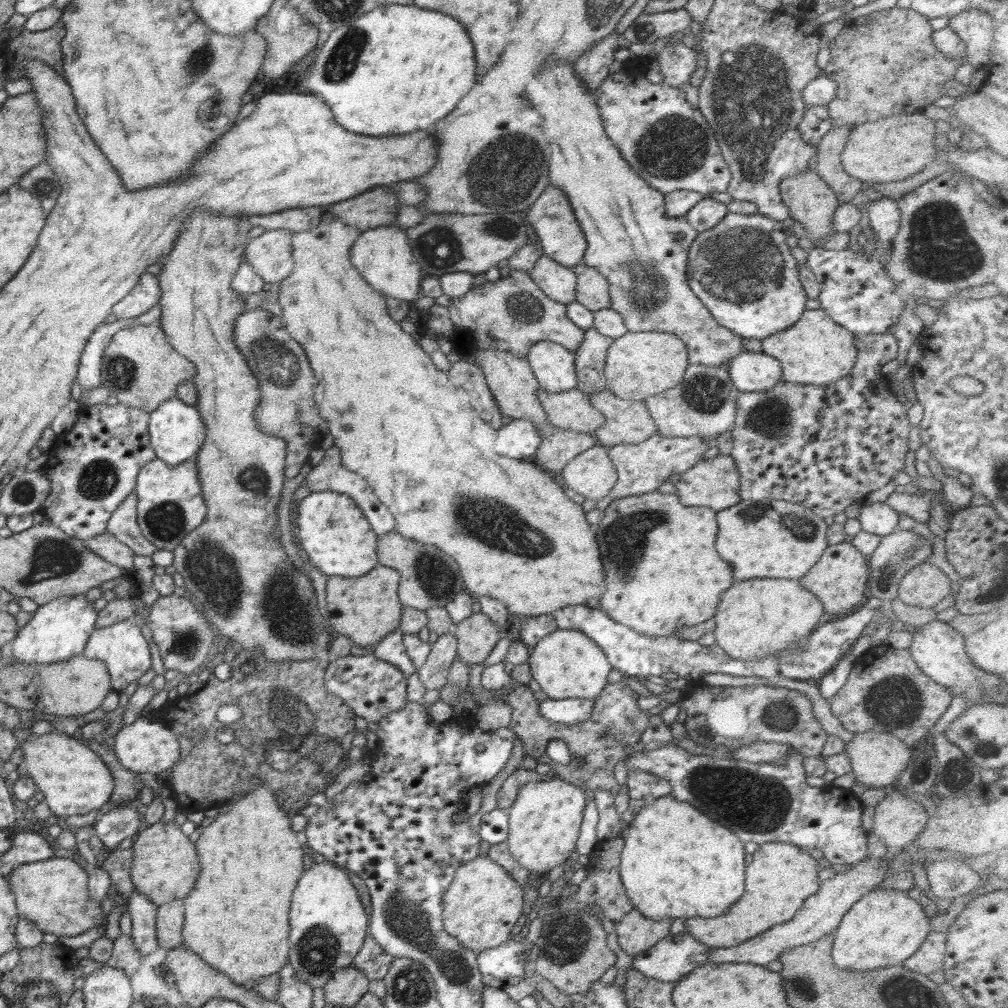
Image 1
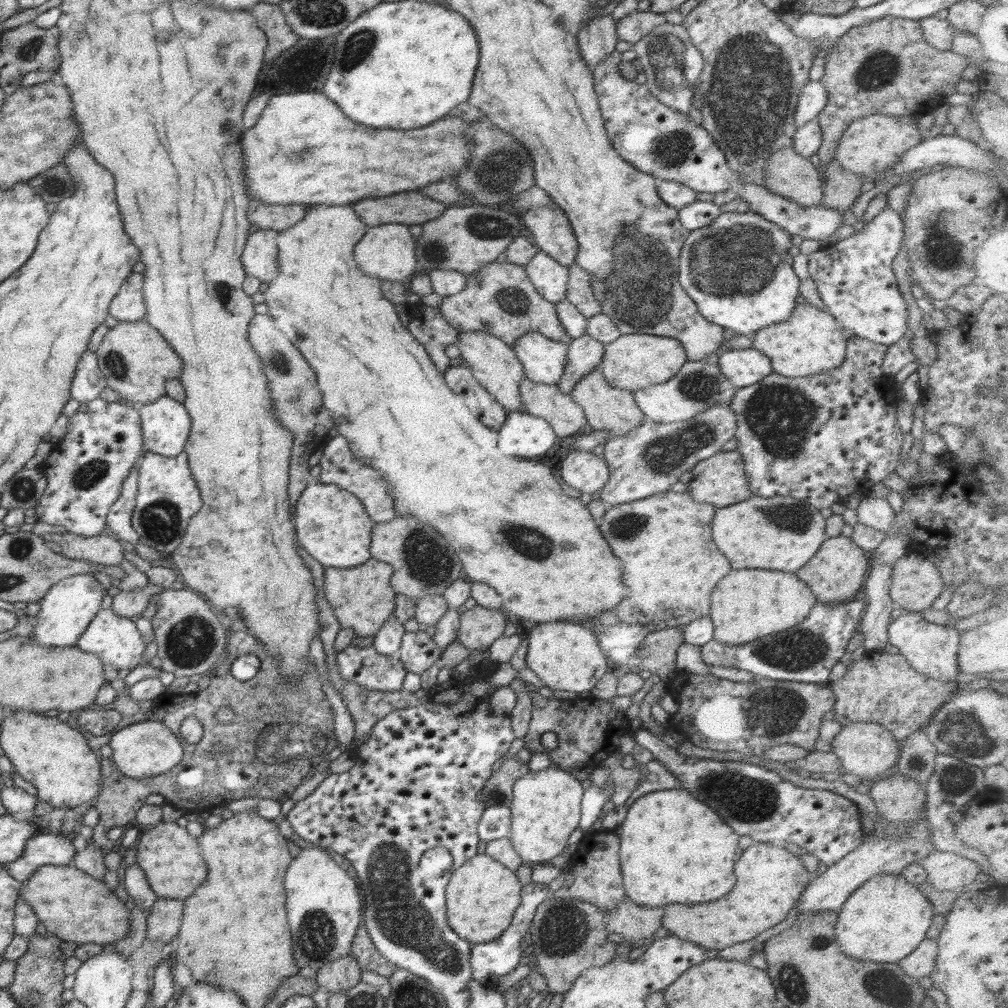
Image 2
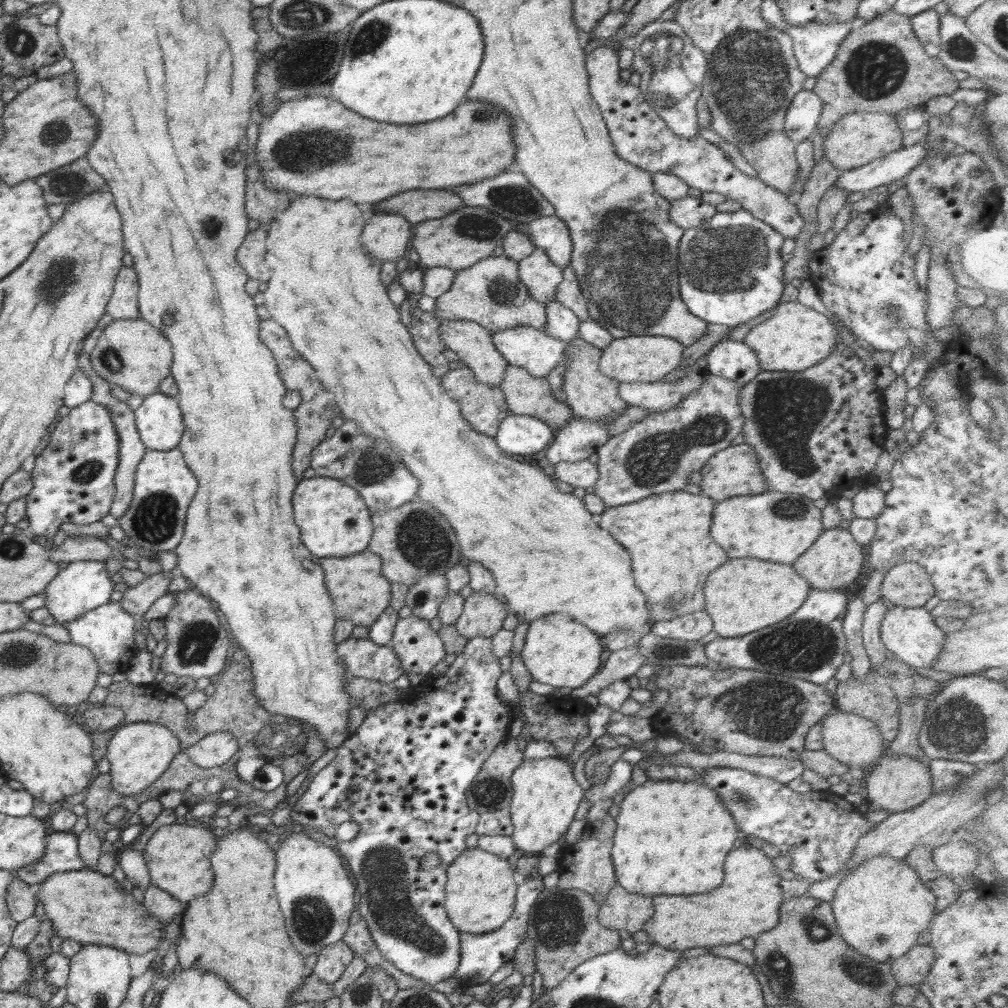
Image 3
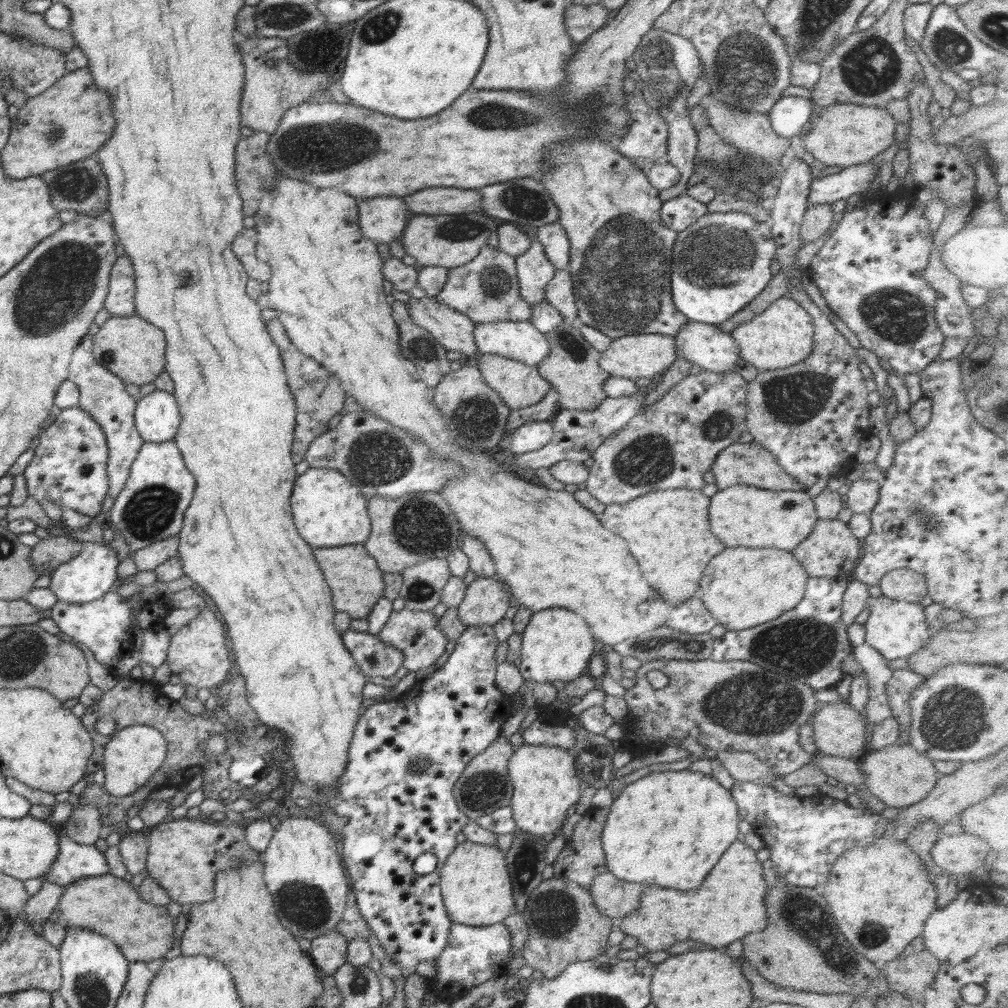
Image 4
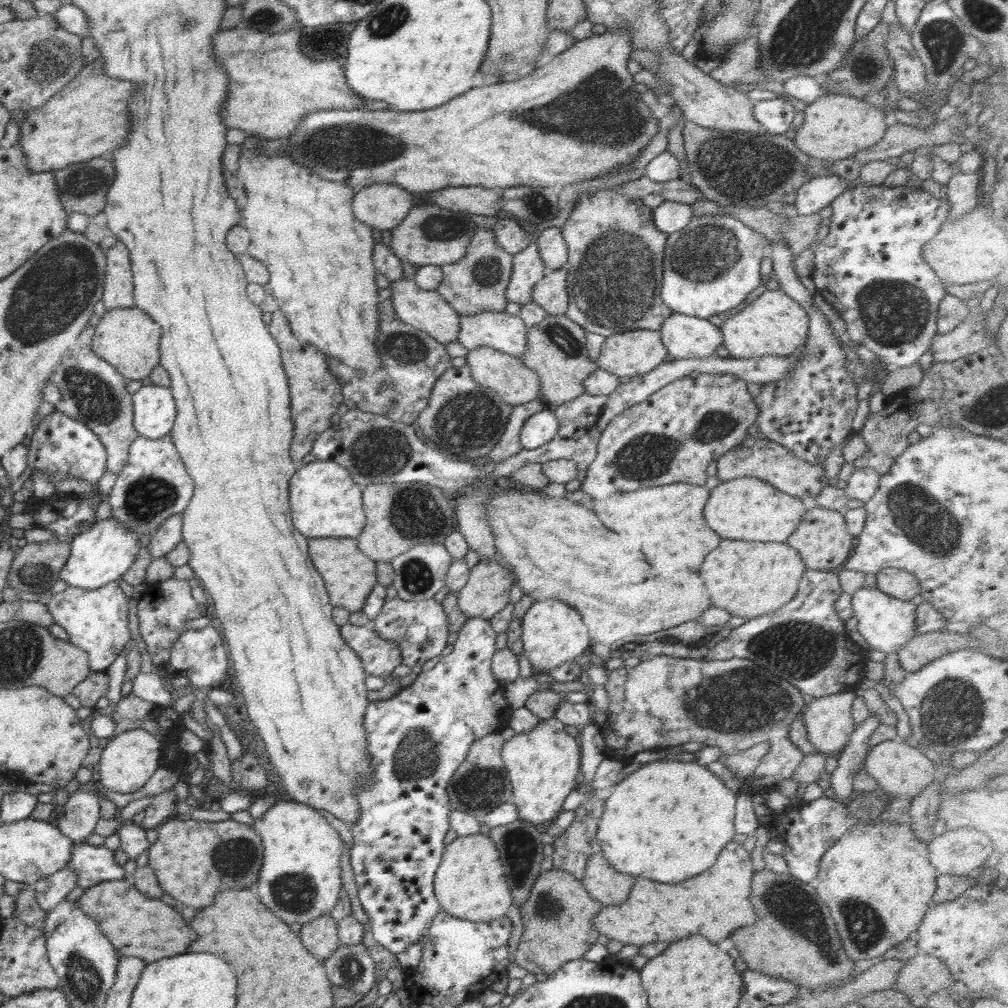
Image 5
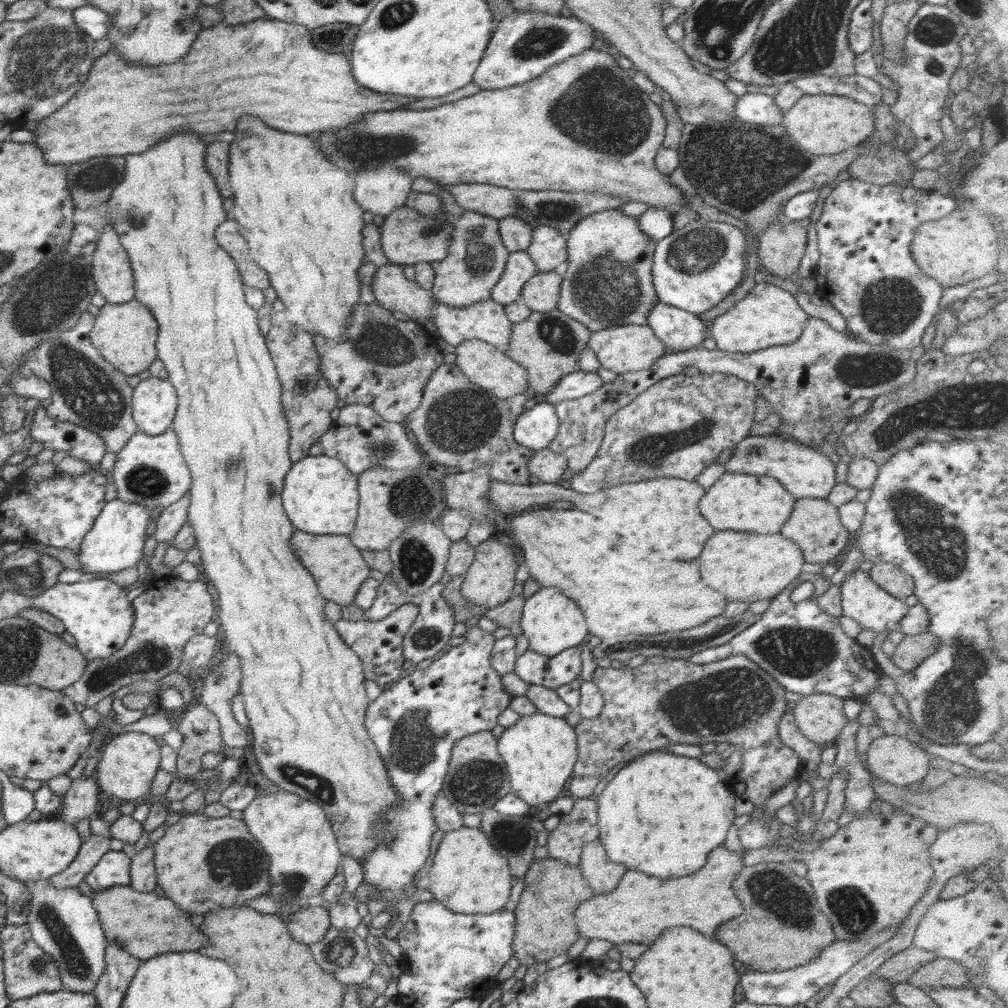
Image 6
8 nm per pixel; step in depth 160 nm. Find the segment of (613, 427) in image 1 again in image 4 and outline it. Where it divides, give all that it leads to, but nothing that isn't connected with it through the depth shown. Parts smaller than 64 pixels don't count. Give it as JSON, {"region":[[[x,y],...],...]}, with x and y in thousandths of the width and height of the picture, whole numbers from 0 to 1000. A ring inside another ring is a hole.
{"region":[[[558,320],[541,331],[545,339],[544,353],[533,361],[536,373],[552,386],[556,392],[557,406],[589,407],[593,405],[603,392],[599,388],[599,379],[605,373],[595,366],[594,357],[597,353],[572,326],[571,321]]]}

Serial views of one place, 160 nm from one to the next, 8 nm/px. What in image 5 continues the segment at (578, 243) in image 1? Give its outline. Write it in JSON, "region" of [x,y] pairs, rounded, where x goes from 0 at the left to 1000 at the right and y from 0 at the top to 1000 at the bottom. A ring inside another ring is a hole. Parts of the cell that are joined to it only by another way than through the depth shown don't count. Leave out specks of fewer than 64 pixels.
{"region":[[[556,225],[540,227],[532,237],[532,242],[544,269],[556,267],[563,261],[563,242]]]}

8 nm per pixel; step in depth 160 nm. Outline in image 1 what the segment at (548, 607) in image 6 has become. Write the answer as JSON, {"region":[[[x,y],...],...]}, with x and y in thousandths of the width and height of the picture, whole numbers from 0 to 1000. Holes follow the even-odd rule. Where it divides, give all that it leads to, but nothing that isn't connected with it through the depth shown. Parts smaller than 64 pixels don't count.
{"region":[[[556,624],[545,627],[536,634],[523,655],[528,671],[544,692],[558,694],[563,692],[580,692],[589,694],[595,690],[603,679],[603,669],[608,661],[603,657],[599,647],[589,639],[577,626]]]}

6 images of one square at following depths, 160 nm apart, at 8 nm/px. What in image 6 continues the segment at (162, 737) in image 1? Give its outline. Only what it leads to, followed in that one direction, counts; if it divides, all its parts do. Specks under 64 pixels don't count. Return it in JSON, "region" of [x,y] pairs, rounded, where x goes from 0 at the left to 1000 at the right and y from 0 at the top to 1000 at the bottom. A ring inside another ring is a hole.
{"region":[[[129,726],[121,727],[118,729],[110,730],[104,740],[98,745],[98,755],[96,756],[96,765],[93,768],[93,772],[96,775],[96,779],[101,785],[103,791],[110,791],[113,795],[122,794],[138,796],[148,795],[148,786],[153,770],[155,766],[160,762],[159,760],[159,740],[154,731],[142,726]]]}

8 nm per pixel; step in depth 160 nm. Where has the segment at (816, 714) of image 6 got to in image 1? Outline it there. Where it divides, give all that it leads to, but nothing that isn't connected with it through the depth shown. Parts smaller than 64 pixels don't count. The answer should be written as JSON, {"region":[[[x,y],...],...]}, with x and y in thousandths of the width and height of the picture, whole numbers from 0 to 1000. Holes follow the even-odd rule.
{"region":[[[866,724],[848,727],[846,733],[838,738],[838,747],[845,757],[849,777],[855,781],[875,781],[881,783],[890,774],[894,766],[902,759],[907,742],[897,738],[892,732],[883,727]]]}

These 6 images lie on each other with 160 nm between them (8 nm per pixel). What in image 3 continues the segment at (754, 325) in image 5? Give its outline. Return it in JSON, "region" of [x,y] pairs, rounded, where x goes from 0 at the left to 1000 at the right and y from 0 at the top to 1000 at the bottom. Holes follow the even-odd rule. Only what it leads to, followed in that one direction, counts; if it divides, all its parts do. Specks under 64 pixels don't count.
{"region":[[[787,299],[772,301],[764,315],[748,323],[737,340],[749,348],[756,368],[798,369],[821,353],[829,345],[831,335],[831,328],[821,314]]]}

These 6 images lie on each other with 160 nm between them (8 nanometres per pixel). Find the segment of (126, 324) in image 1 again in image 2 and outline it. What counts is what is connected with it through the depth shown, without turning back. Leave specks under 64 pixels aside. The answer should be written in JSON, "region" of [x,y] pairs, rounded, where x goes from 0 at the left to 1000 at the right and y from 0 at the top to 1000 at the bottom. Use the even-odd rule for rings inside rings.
{"region":[[[86,346],[77,358],[70,394],[78,400],[87,400],[98,395],[105,383],[105,377],[97,364],[96,352]]]}

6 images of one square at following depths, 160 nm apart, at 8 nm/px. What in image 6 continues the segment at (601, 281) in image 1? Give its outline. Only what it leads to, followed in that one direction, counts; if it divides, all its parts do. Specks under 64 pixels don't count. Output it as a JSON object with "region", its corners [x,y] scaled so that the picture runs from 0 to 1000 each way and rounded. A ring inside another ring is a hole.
{"region":[[[551,269],[531,271],[517,288],[517,299],[528,309],[541,311],[553,306],[558,273]]]}

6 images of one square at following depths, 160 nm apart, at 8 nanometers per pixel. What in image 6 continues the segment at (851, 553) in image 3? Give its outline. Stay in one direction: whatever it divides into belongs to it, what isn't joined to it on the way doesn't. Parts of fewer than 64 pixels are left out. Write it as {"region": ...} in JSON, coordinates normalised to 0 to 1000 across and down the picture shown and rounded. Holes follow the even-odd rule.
{"region":[[[791,493],[789,498],[788,506],[782,517],[776,521],[774,529],[794,543],[799,558],[829,561],[839,548],[839,541],[843,534],[842,527],[833,517],[830,504],[819,495]]]}

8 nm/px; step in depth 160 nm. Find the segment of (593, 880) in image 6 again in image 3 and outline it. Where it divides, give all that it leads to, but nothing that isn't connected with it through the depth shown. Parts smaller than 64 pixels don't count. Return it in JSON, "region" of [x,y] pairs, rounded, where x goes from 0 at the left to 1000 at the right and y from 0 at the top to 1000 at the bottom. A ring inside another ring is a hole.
{"region":[[[613,877],[601,886],[595,898],[593,914],[597,919],[626,927],[638,923],[650,906],[647,889],[622,885]]]}

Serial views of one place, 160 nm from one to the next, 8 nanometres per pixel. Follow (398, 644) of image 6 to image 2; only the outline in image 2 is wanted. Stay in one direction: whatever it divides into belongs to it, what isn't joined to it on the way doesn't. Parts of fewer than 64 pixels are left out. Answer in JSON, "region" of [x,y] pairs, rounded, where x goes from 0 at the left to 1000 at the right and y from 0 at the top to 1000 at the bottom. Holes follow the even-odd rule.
{"region":[[[346,640],[339,647],[334,647],[330,655],[338,674],[356,679],[356,682],[379,687],[400,683],[404,665],[394,651],[380,650],[370,642]]]}

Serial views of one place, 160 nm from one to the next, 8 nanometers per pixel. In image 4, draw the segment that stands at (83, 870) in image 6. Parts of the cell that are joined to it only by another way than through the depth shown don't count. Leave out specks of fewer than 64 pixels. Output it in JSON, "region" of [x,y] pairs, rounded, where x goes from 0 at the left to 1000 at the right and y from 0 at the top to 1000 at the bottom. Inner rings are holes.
{"region":[[[42,873],[42,881],[38,887],[30,890],[26,897],[24,915],[33,920],[35,915],[43,916],[56,903],[62,890],[62,879],[52,877],[48,873]]]}

